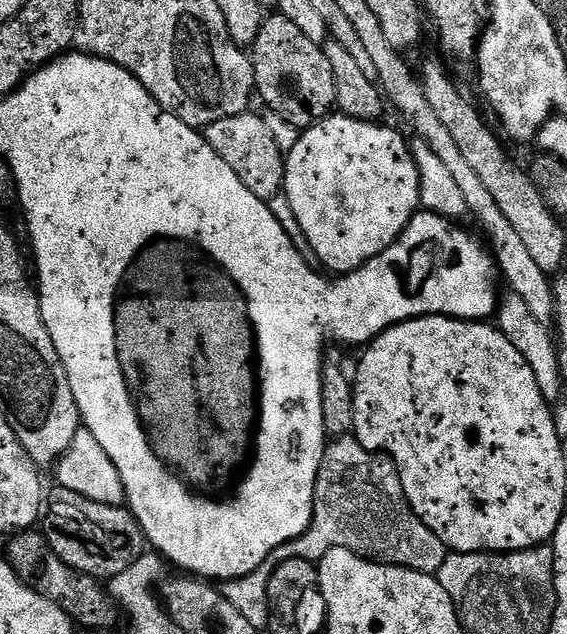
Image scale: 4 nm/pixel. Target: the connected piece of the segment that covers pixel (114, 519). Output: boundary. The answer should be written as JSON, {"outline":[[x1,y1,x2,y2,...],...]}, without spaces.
{"outline":[[60,490,57,493,52,500,52,516,62,531,72,532,72,540,76,543,72,549,59,549,58,555,71,568,88,576,111,578,134,566,134,562,144,555,144,531,127,507,90,502,90,498,82,498,73,492]]}

